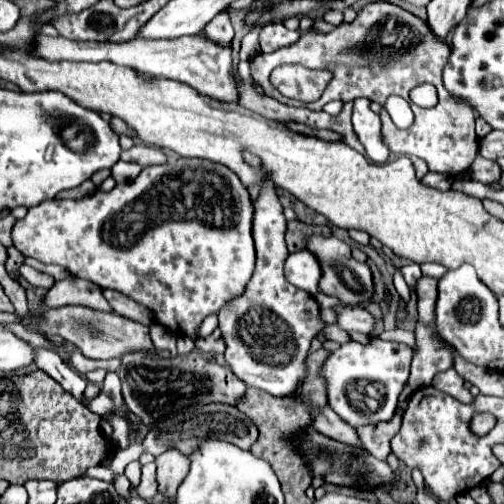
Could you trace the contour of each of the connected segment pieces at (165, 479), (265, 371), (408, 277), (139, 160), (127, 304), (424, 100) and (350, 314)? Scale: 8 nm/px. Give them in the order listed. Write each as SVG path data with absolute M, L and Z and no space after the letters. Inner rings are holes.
M167 449L157 457L157 481L161 483L161 493L169 499L175 497L175 489L189 473L191 461L179 449Z
M265 181L261 185L261 197L255 201L253 217L253 239L257 249L255 273L243 297L237 297L219 311L219 329L227 345L225 361L229 369L247 387L267 391L275 397L291 397L303 385L311 341L325 327L315 297L287 283L283 275L283 265L289 257L285 227L287 221L279 197L271 181Z
M411 263L411 265L405 265L405 267L401 267L401 273L403 273L403 277L405 277L405 281L407 281L407 285L409 285L409 289L411 291L415 291L415 281L419 281L421 279L421 269L419 269L419 265L417 263Z
M133 145L131 149L121 153L123 161L129 163L137 163L141 167L149 167L149 165L161 165L167 163L167 155L155 147L147 147L147 145Z
M113 289L103 291L103 295L105 295L105 299L109 301L109 305L111 305L111 309L113 309L115 313L119 313L119 315L123 315L123 317L127 317L127 319L139 321L139 323L143 323L143 325L151 325L151 323L153 323L151 311L145 309L143 305L135 303L133 299L129 299L127 295L123 295L123 293L119 293L119 291L113 291Z
M419 85L409 93L411 101L421 107L435 107L437 105L437 91L433 85Z
M337 305L333 307L335 315L337 315L337 325L341 329L345 329L347 333L351 331L359 331L359 333L371 333L373 331L373 317L369 311L361 309L361 307L343 307L343 305Z

